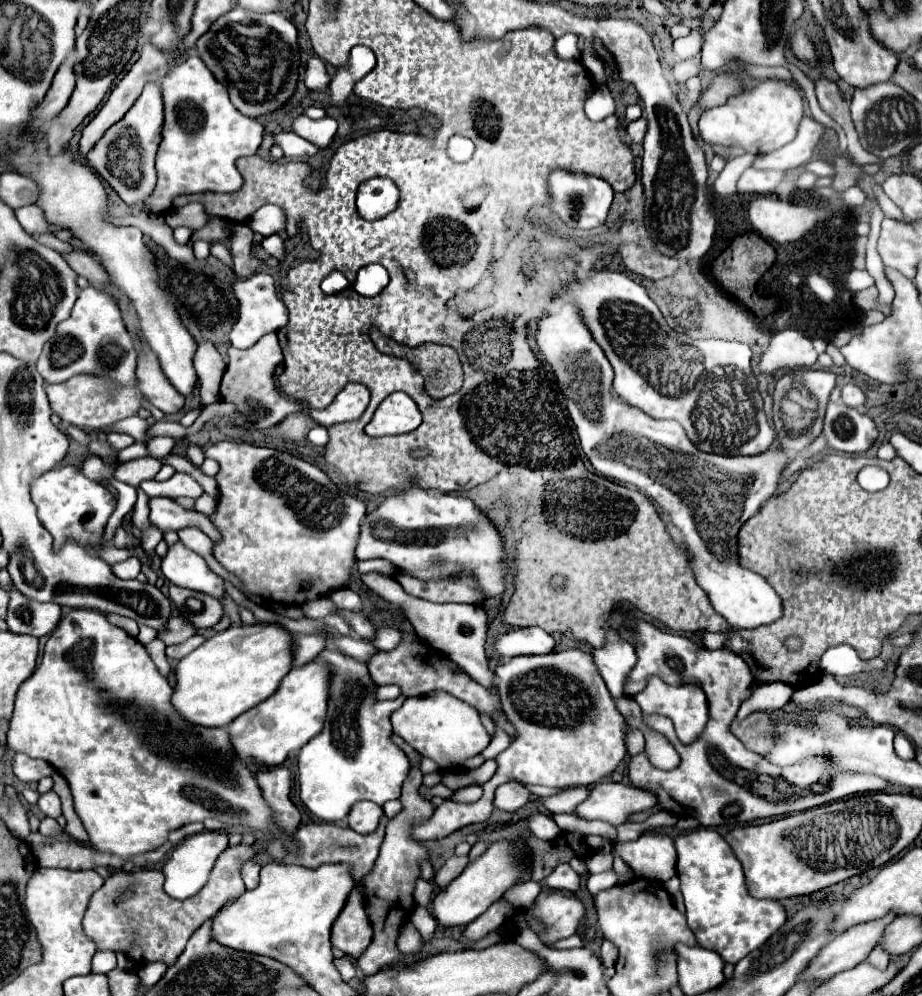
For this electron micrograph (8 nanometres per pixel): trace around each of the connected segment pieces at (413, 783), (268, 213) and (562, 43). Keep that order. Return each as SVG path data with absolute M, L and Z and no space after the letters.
M419 768L409 770L409 776L403 782L403 792L399 798L403 808L386 825L385 840L381 844L375 868L359 884L363 896L367 896L369 916L371 916L373 930L375 930L373 942L369 944L367 952L363 952L363 958L357 960L357 966L361 968L363 974L375 974L381 968L395 964L401 956L401 952L395 946L395 938L397 938L401 924L409 918L413 904L415 904L413 902L413 882L419 878L419 862L429 858L427 848L407 836L407 824L411 824L411 820L427 820L434 812L434 806L431 802L417 794L417 790L421 786L421 778L423 778L423 774Z
M276 205L261 206L246 224L261 236L269 236L281 232L285 226L285 216L283 210L279 210Z
M565 34L561 38L557 38L555 42L555 54L561 60L579 60L579 48L577 48L579 38L575 34Z

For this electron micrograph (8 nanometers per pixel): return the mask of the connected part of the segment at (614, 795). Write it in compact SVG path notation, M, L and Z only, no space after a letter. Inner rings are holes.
M603 780L595 784L591 788L589 798L577 806L577 816L585 820L603 820L611 826L619 826L627 822L631 814L647 812L653 806L655 800L651 800L647 792L639 792L637 788L611 780Z

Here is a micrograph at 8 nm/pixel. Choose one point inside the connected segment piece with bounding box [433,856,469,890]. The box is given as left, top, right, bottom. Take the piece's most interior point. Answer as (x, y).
(454, 866)

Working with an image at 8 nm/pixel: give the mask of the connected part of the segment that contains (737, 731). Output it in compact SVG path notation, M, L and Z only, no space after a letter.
M755 712L751 716L747 716L741 722L733 722L731 724L731 732L743 742L745 748L749 748L751 752L757 754L765 754L771 746L773 740L769 736L769 726L771 726L773 718L765 712Z

